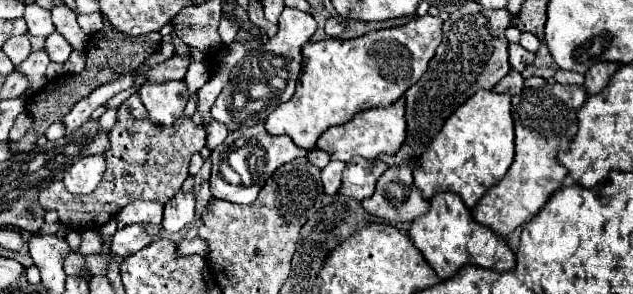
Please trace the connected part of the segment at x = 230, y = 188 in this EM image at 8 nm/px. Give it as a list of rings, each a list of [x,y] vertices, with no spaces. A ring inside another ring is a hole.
[[[259,122],[253,128],[229,132],[227,140],[211,152],[211,180],[209,180],[211,194],[215,198],[219,198],[219,200],[229,200],[233,204],[253,204],[257,194],[259,194],[259,190],[261,190],[261,186],[265,184],[265,180],[279,166],[283,166],[287,162],[293,162],[297,158],[303,158],[303,156],[307,156],[307,150],[299,150],[299,146],[295,146],[289,136],[271,136],[271,134],[267,134],[263,122]],[[259,158],[263,162],[263,172],[257,170]],[[223,162],[229,162],[229,166],[239,174],[239,178],[241,178],[239,184],[231,184],[231,182],[225,180],[225,176],[221,172],[221,164]]]

